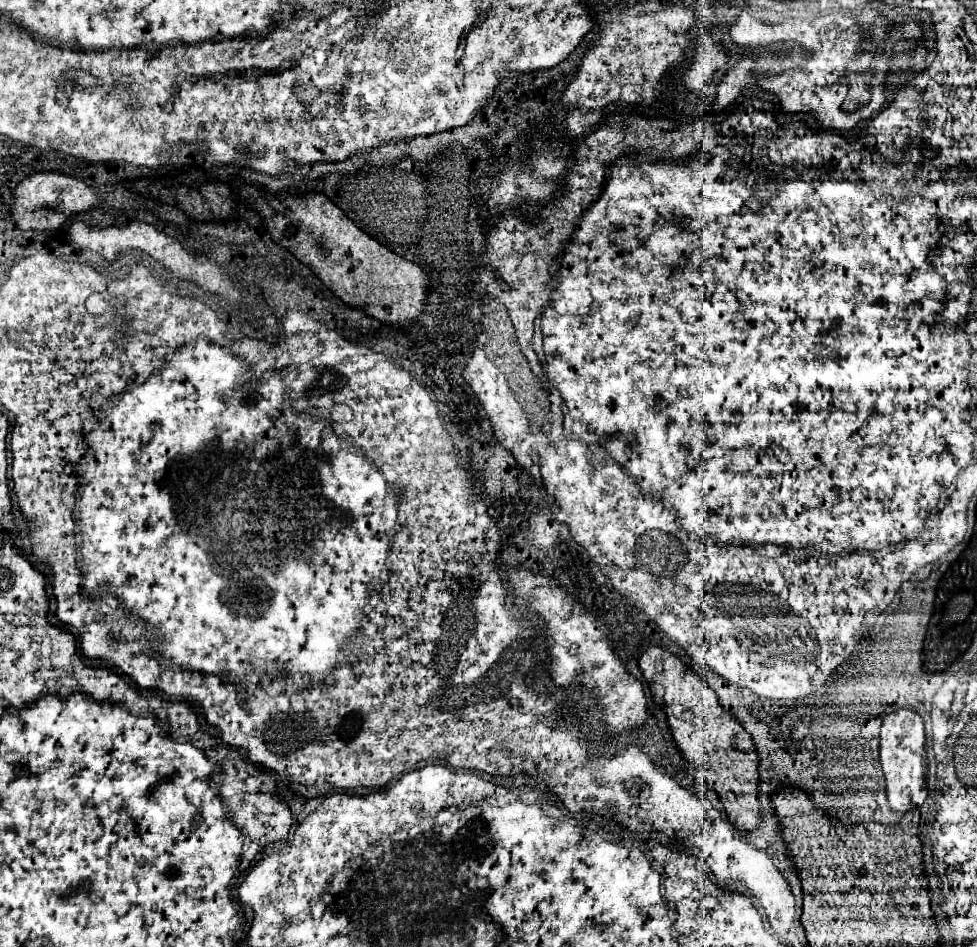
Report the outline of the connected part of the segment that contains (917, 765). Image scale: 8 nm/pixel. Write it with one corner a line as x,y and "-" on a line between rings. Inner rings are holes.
896,709
888,717
884,717
882,733
880,733
880,763
886,775
886,799
892,813
906,815
918,809
926,797
926,771
928,759
924,749
924,723
918,713
912,709

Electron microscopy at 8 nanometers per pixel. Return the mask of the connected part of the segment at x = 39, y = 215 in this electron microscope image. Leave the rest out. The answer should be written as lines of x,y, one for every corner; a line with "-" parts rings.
44,171
44,173
34,173
28,175
26,179
22,179
14,193
12,193
14,203
10,205
10,213
12,219
16,223
18,229
48,229
48,231
56,231
60,229
70,215
76,215
80,211
86,211
88,207
100,203
100,197
96,195
94,189
90,189
88,185
84,185
82,181
68,177
64,173
56,173
56,171

